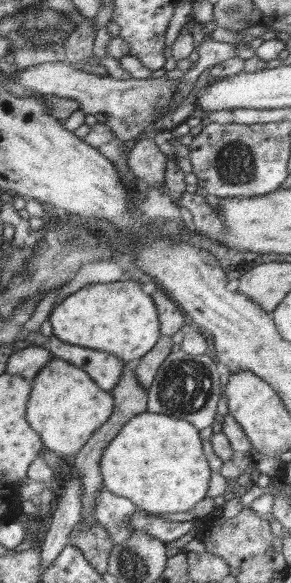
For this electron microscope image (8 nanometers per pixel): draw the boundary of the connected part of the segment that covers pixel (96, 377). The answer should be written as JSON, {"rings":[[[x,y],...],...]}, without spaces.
{"rings":[[[52,335],[49,337],[49,351],[57,358],[81,368],[103,391],[111,392],[122,374],[125,362],[116,355],[65,343]]]}

